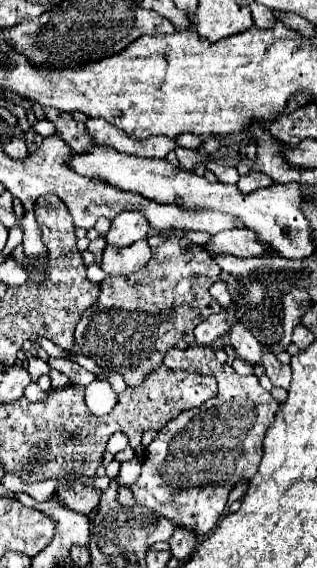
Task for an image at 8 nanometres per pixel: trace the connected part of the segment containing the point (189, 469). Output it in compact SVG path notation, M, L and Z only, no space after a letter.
M172 347L164 355L164 365L170 369L214 375L218 393L204 405L170 419L158 431L158 437L144 449L142 475L132 485L132 493L138 505L154 509L176 527L202 537L216 527L236 479L250 479L258 471L262 439L268 425L274 421L278 403L260 387L258 377L242 377L228 363L218 363L210 347Z

